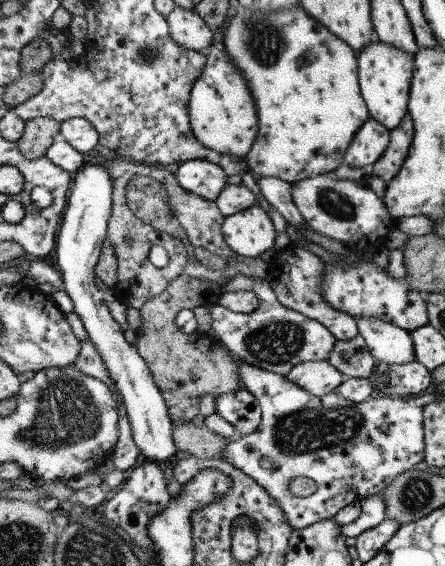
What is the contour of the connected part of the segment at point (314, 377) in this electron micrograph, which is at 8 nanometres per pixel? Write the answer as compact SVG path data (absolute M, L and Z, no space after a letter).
M322 360L299 363L291 370L287 378L306 391L312 392L312 395L321 398L333 392L348 377L339 368L332 367L328 360Z

